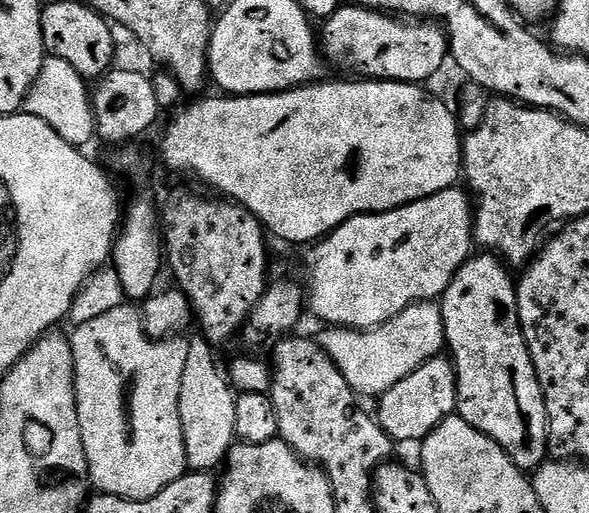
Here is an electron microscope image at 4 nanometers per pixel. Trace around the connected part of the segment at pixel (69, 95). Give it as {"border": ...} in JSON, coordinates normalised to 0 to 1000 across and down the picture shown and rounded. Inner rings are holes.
{"border":[[[81,107],[70,125],[68,140],[36,209],[44,224],[80,238],[117,283],[136,288],[148,287],[163,259],[154,187],[141,154],[143,146],[127,136],[117,121]]]}

